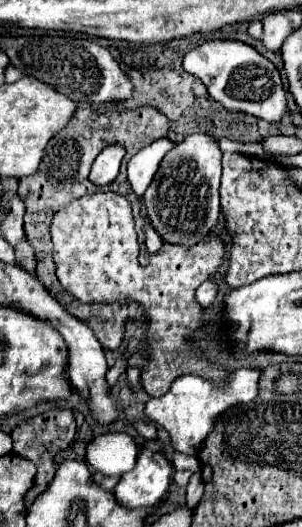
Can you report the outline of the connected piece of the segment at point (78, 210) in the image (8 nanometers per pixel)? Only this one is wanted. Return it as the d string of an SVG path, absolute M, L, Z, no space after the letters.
M97 191L79 199L73 199L71 203L63 205L57 215L53 215L51 221L51 239L53 239L53 261L57 265L57 277L63 285L63 289L73 295L75 299L89 303L89 301L103 301L103 303L113 303L113 301L137 301L145 315L147 315L147 329L143 335L143 349L135 351L129 357L129 367L139 367L141 369L141 381L151 397L161 397L169 391L171 383L187 373L199 375L207 379L209 383L217 387L225 387L229 381L229 367L211 361L203 353L197 351L195 347L195 333L205 329L205 309L197 303L195 291L197 287L211 275L217 273L219 265L223 263L227 243L217 235L209 233L203 241L195 243L193 247L183 247L183 245L173 245L173 243L163 243L163 247L151 255L149 265L141 267L137 263L137 233L135 223L133 223L133 213L129 201L113 191Z

